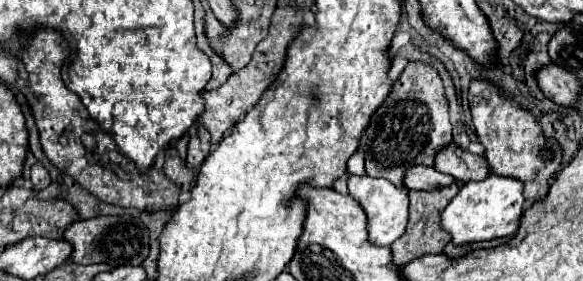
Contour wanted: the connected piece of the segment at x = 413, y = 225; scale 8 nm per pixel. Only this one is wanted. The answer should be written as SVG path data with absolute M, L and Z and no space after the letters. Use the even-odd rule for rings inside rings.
M451 185L445 187L441 191L415 191L409 189L409 223L405 233L401 235L401 239L397 239L397 243L393 243L391 253L393 253L393 263L401 265L401 263L409 263L417 257L429 255L429 253L443 253L443 247L449 243L449 235L445 235L445 231L441 231L439 227L439 215L441 211L447 207L447 203L459 193L459 187Z

